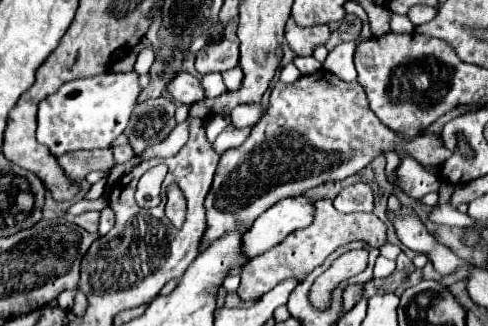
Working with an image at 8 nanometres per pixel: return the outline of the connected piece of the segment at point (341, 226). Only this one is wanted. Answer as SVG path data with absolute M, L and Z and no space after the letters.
M318 200L312 226L288 234L278 246L266 250L262 254L262 260L252 260L248 266L244 266L238 296L242 300L258 300L260 296L264 296L270 288L274 288L284 278L290 278L290 276L306 278L306 274L312 272L316 266L320 266L336 248L350 244L354 240L384 238L384 242L386 242L384 222L380 220L378 224L372 224L372 218L376 218L376 216L374 214L340 214L334 210L332 200Z

